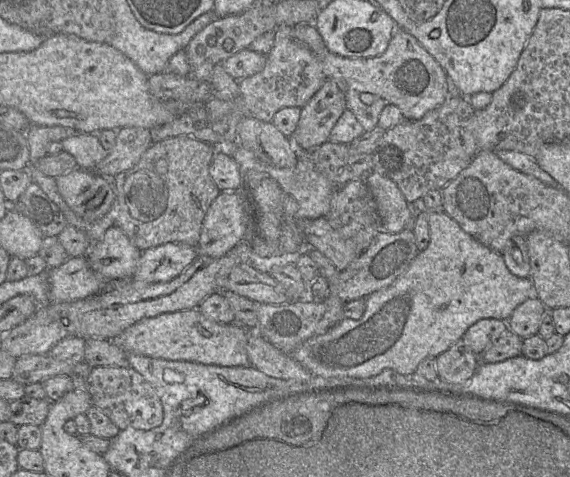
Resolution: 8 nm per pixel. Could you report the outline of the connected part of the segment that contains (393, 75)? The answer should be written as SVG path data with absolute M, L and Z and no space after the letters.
M298 23L294 38L307 46L319 59L327 79L343 79L346 83L346 108L351 110L365 132L377 126L379 115L388 105L396 105L405 119L418 120L441 105L449 96L448 76L440 64L411 34L396 28L387 49L376 57L344 57L327 48L314 25Z

